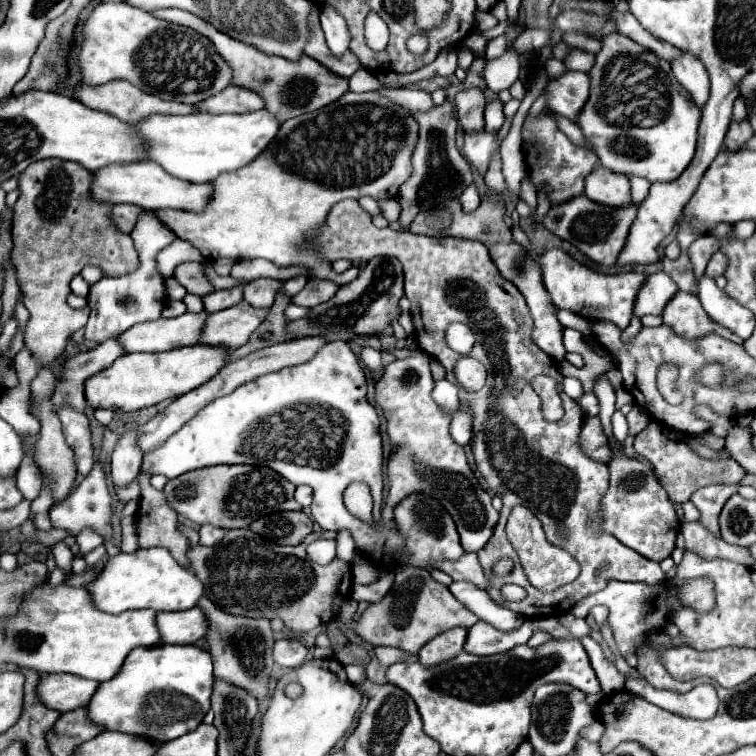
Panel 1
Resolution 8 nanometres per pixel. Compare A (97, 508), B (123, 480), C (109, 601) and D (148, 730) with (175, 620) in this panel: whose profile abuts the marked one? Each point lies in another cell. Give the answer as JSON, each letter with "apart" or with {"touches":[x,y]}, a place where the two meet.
{"A":"apart","B":"apart","C":{"touches":[177,611]},"D":{"touches":[178,644]}}

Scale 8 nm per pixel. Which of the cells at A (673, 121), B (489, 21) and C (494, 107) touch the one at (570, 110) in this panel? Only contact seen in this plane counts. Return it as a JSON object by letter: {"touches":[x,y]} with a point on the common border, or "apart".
{"A":{"touches":[587,96]},"B":"apart","C":"apart"}

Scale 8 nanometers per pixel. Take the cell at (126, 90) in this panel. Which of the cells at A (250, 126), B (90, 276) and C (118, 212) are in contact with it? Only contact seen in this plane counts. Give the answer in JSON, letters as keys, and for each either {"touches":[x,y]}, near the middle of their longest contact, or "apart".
{"A":{"touches":[165,114]},"B":"apart","C":"apart"}

